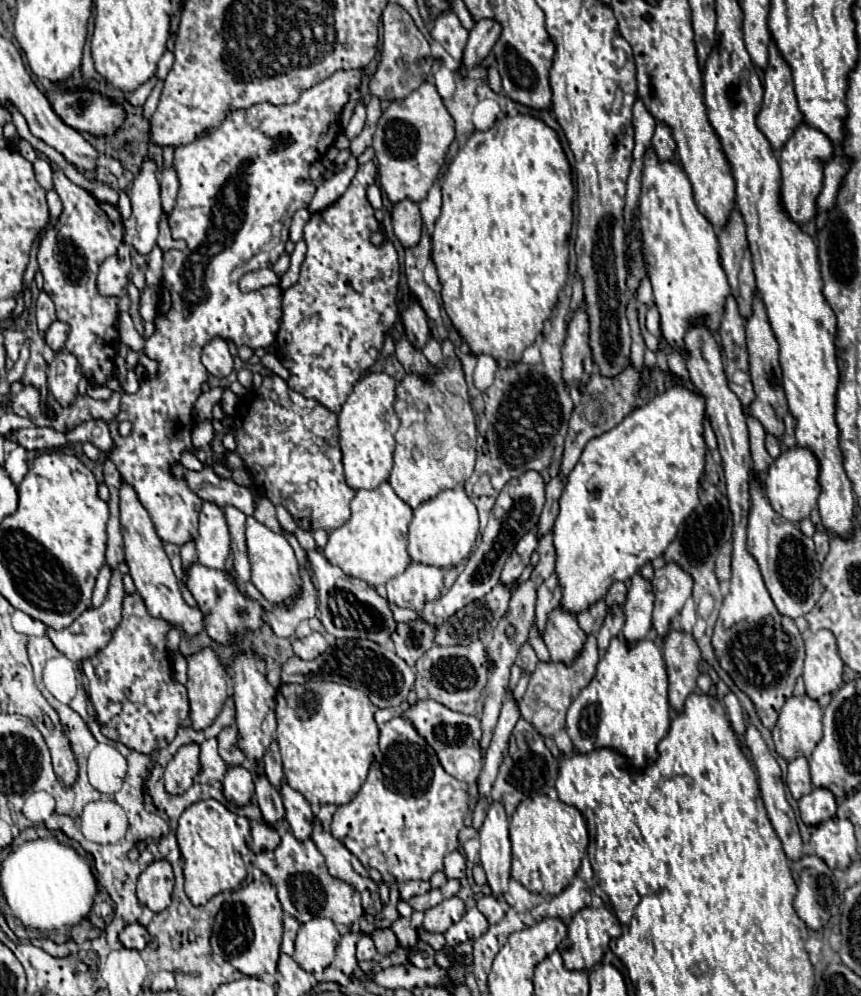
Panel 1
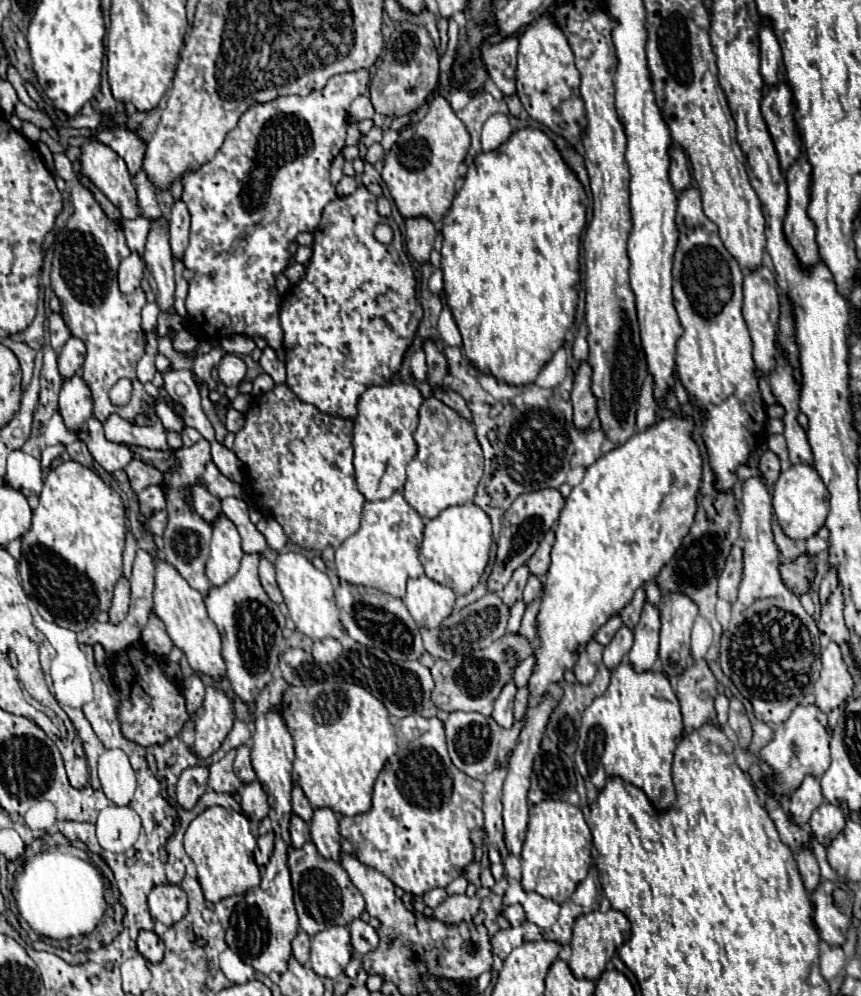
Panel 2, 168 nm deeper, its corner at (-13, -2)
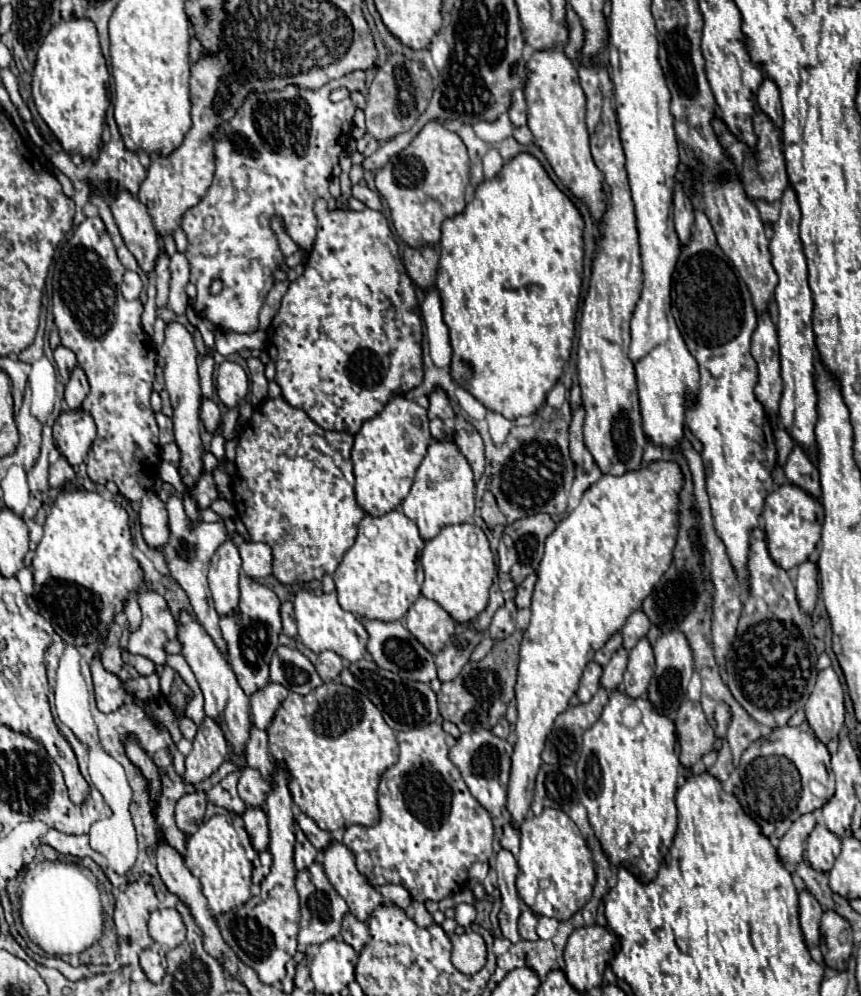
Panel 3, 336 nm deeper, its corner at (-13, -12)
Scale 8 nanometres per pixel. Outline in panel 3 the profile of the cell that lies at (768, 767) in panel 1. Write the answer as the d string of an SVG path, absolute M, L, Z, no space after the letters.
M800 891L800 929L808 947L820 945L822 907L810 891Z

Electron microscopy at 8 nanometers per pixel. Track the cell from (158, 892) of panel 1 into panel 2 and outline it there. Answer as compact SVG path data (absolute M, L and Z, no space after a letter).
M156 885L148 893L148 905L150 913L156 921L162 921L166 927L174 925L188 913L186 905L186 893L180 885Z

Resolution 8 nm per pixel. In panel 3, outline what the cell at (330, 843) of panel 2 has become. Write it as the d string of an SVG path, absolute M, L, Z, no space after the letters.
M332 841L330 847L322 851L320 857L326 877L330 879L338 895L346 899L350 913L356 915L360 921L366 921L374 907L382 903L382 895L356 869L354 855L342 843Z

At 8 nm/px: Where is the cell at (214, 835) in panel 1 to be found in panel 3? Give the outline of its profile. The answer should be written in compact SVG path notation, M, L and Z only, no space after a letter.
M214 815L198 827L198 831L188 839L186 847L186 867L200 879L204 897L208 899L212 913L236 909L250 899L252 860L258 857L258 852L250 842L240 815Z

